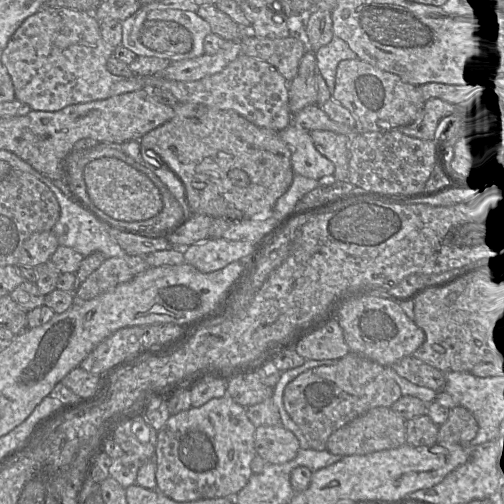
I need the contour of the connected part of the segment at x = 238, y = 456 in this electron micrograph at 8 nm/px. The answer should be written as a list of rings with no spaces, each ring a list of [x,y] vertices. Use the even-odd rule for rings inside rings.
[[[228,395],[211,399],[200,407],[191,407],[170,415],[165,425],[157,431],[153,459],[158,490],[177,502],[189,502],[203,498],[234,497],[252,475],[250,464],[256,456],[255,430],[255,425],[247,416],[247,408],[236,403]]]

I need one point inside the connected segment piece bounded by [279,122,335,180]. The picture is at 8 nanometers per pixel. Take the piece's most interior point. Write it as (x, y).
(305, 159)

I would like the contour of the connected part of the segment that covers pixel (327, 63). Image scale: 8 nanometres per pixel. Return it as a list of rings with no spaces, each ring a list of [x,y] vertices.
[[[336,36],[329,44],[316,50],[314,54],[317,73],[325,79],[331,94],[335,88],[338,64],[343,60],[358,59],[358,56],[350,49],[348,44]]]

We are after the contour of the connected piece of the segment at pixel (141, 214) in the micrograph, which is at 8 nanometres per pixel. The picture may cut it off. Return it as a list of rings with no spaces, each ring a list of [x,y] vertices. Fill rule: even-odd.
[[[115,157],[98,158],[88,163],[84,168],[84,180],[92,203],[118,221],[148,220],[163,208],[161,193],[151,179]]]

